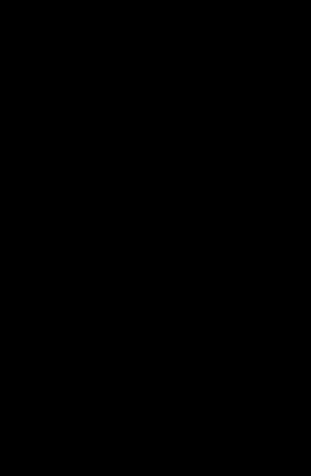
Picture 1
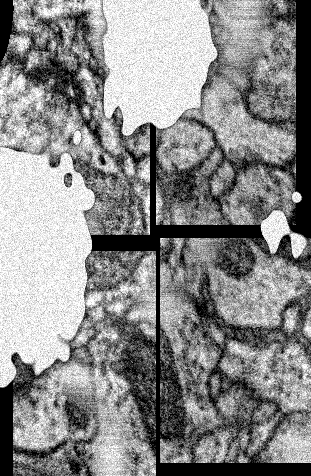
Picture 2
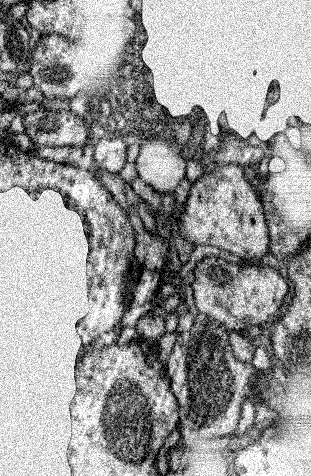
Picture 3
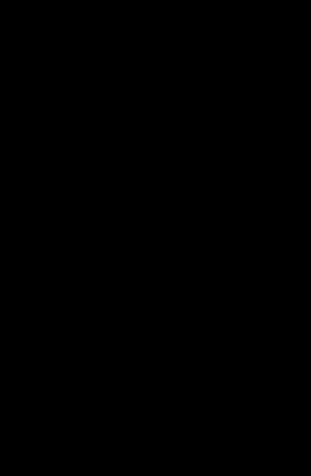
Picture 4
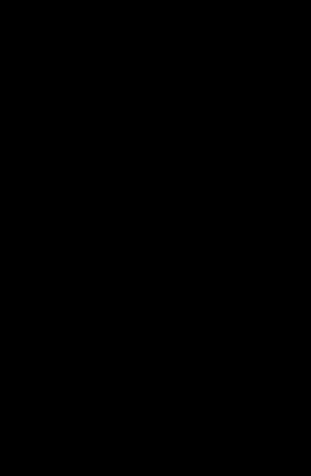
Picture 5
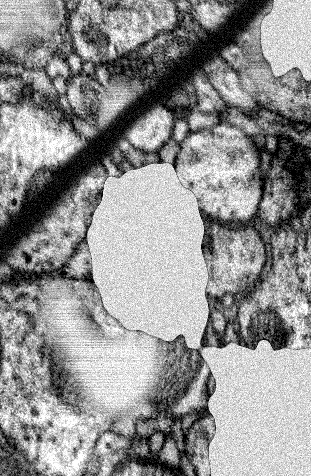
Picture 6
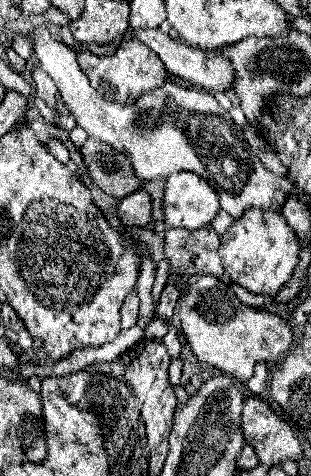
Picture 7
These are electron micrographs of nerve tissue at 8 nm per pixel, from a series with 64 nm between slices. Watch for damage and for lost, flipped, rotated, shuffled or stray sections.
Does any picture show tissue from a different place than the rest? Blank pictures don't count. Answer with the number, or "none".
none

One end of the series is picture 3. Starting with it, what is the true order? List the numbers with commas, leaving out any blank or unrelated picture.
3, 6, 7, 2

